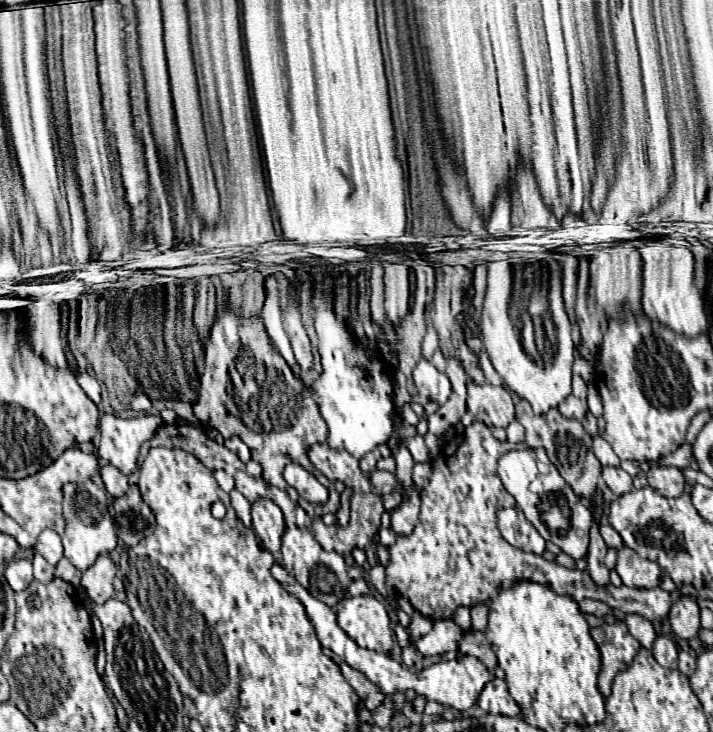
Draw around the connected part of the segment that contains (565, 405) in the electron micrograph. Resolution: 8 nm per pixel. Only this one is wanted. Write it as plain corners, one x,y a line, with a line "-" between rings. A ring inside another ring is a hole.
580,375
572,377
572,393
558,405
558,411
568,417
568,419
576,419
582,421
584,415
588,413
588,405
586,405
586,383

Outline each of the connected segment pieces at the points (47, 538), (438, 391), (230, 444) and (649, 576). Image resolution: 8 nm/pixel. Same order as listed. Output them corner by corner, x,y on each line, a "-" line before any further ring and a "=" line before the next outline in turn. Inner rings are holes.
42,531
38,537
38,543
34,547
50,565
56,565
64,555
62,555
62,541
56,531
=
420,359
416,369
414,369
414,383
418,393
412,397
416,403
428,403
428,401
436,401
438,405
446,403
452,387
450,381
444,373
440,373
430,361
=
237,436
226,439
224,446
234,452
245,464
251,459
250,449
=
622,547
618,551
618,563
616,573
620,575
622,583
628,587
640,587
640,589
654,589
660,583
662,571
656,563
642,559
636,551
630,551
628,547

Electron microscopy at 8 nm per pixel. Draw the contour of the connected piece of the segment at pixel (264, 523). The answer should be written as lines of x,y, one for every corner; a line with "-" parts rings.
258,499
252,505
252,523
262,545
280,561
280,539
284,533
284,517
280,507
270,499

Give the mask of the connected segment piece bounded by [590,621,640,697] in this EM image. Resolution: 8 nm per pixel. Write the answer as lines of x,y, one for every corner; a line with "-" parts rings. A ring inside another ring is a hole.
624,621
592,627
590,635
602,655
598,689
604,697
608,697
614,677
632,663
632,659
636,657
636,653
640,649
640,643
628,633
628,627

